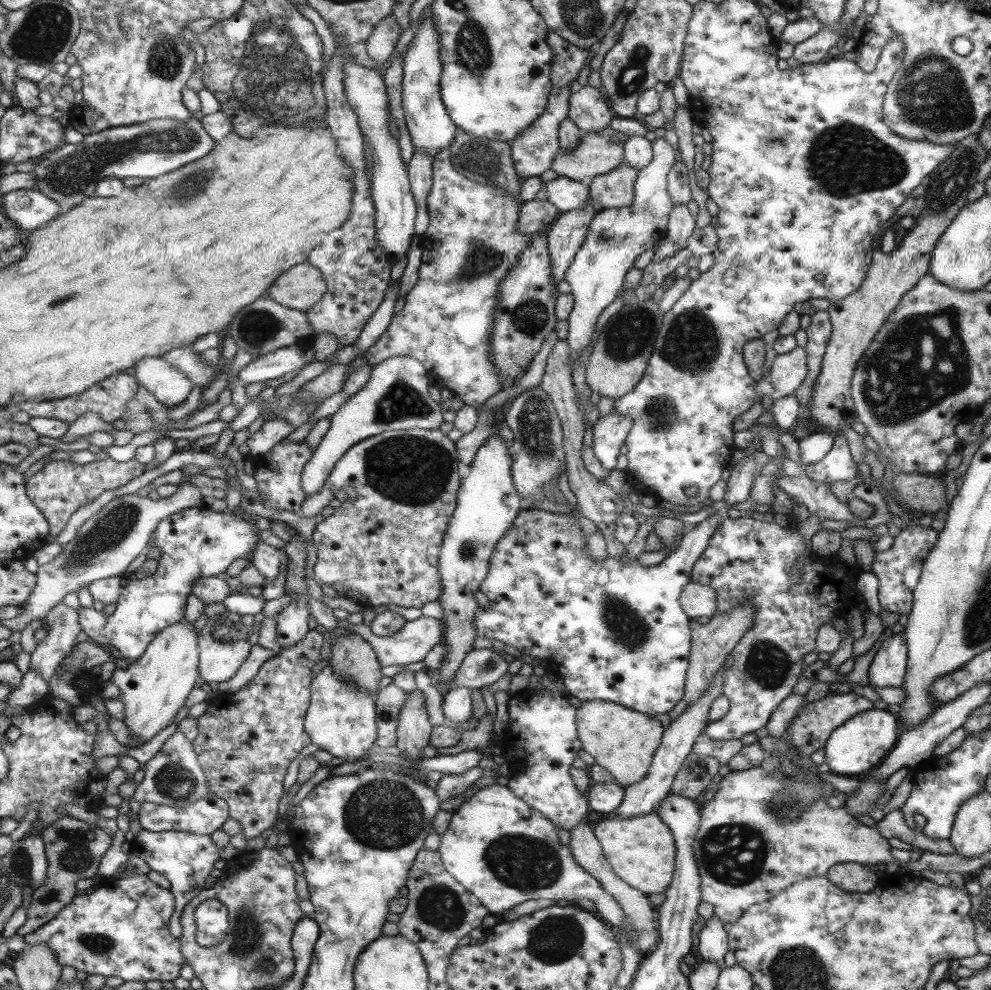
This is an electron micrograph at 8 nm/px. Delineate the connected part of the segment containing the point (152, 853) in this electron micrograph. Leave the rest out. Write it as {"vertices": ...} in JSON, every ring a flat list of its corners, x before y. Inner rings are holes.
{"vertices":[[147,829,139,830,130,842,129,852,137,858,141,858,153,872,165,876,170,882,169,888,175,895,175,910,170,916,168,931,175,938,183,934,183,914,186,904,205,889,205,878,215,860,228,861,239,854,239,850,227,843,224,847,218,847,209,835,179,832,179,831,161,831,151,832]]}

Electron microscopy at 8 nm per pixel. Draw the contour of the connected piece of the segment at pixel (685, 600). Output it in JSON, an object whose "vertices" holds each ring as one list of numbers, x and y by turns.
{"vertices":[[691,583,684,587,680,600,686,615,692,619,697,619,699,616,711,618,716,612,719,596,709,585]]}

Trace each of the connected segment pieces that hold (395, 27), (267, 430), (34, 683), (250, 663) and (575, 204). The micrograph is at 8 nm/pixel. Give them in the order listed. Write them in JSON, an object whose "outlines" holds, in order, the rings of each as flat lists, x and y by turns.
{"outlines":[[[387,15,374,27,374,32,367,40,367,52,376,66,385,62,394,51,399,36,400,26,393,15]],[[277,417,263,421,259,430,250,434,245,441,249,457,264,455,271,447,293,432,292,425,292,422]],[[29,670,24,674,22,686,17,691,10,692,6,699,8,708,15,709,18,707,32,708,36,707,37,702,49,695,49,686,47,680,41,676,37,670]],[[257,644,250,646,249,654,245,657,237,672,227,682,217,684,217,693,235,693,245,687,245,684,257,675,261,665,275,653]],[[558,175,551,181,543,182,541,190,545,190,547,202,551,202,559,213,583,209,590,201,588,188,564,176]]]}

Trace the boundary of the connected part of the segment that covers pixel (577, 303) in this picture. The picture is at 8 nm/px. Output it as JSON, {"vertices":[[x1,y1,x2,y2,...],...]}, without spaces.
{"vertices":[[655,138,651,142,652,146,652,162,645,168,638,170,636,183,634,184,634,200,629,207,601,209,591,218,591,222,587,228,587,234,583,238,583,242,579,247,579,251,575,254,573,261,565,275,563,281,570,284,570,293,574,298,572,310,567,315,567,342,568,350,568,366,573,368,577,353,591,344,591,335,595,332,595,323,597,316,601,314,601,310,605,310,610,302,615,300,625,274,629,271,644,251,649,250,654,244,658,244,660,239,666,237,667,224,670,223,671,211,674,210,674,204,671,204,670,193,667,192,668,180,667,175,670,174,671,167,680,161,679,147,675,148,675,144,671,144,671,140]]}

